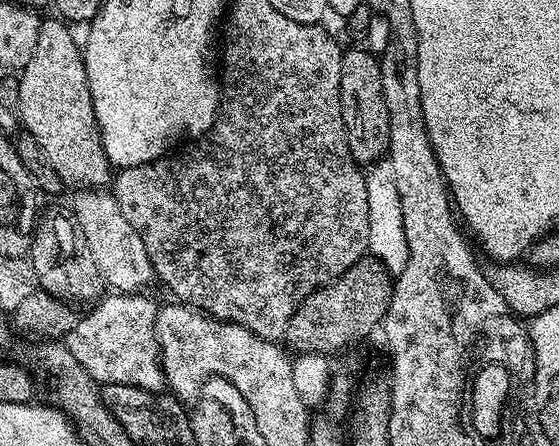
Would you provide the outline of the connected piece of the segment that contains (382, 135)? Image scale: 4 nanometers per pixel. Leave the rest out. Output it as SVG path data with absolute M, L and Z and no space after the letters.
M366 47L343 48L341 58L341 118L345 122L349 150L355 163L360 166L371 166L388 155L389 111L385 96L382 93L380 57L368 52Z

